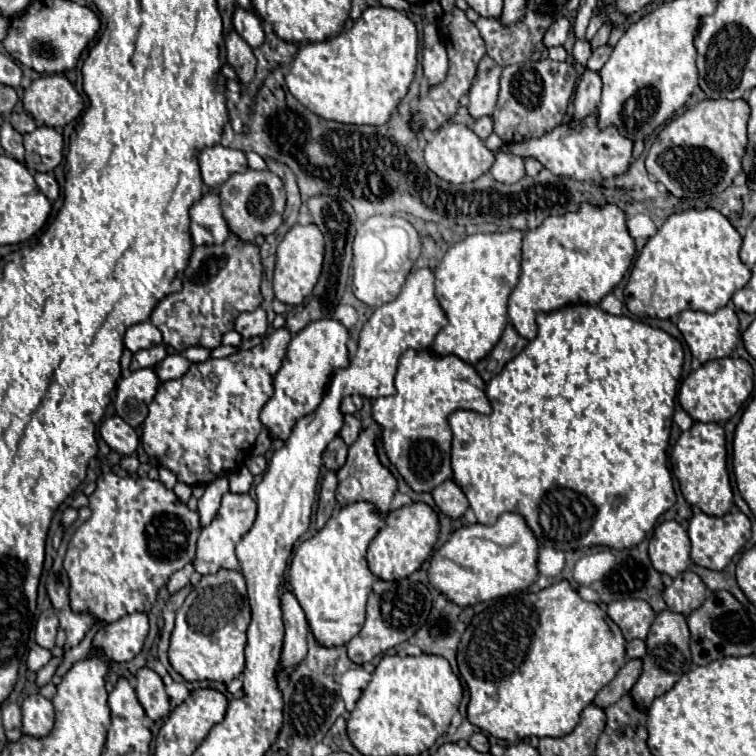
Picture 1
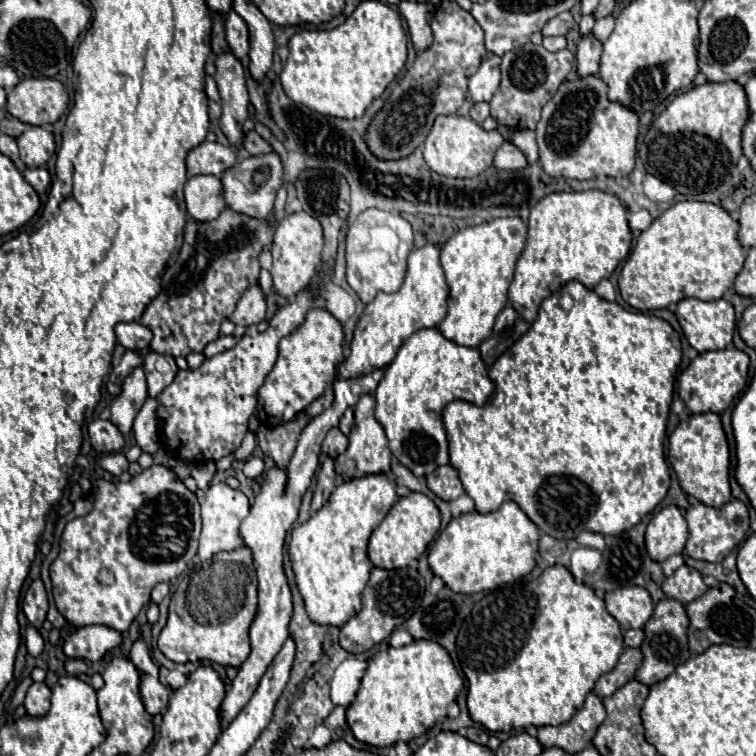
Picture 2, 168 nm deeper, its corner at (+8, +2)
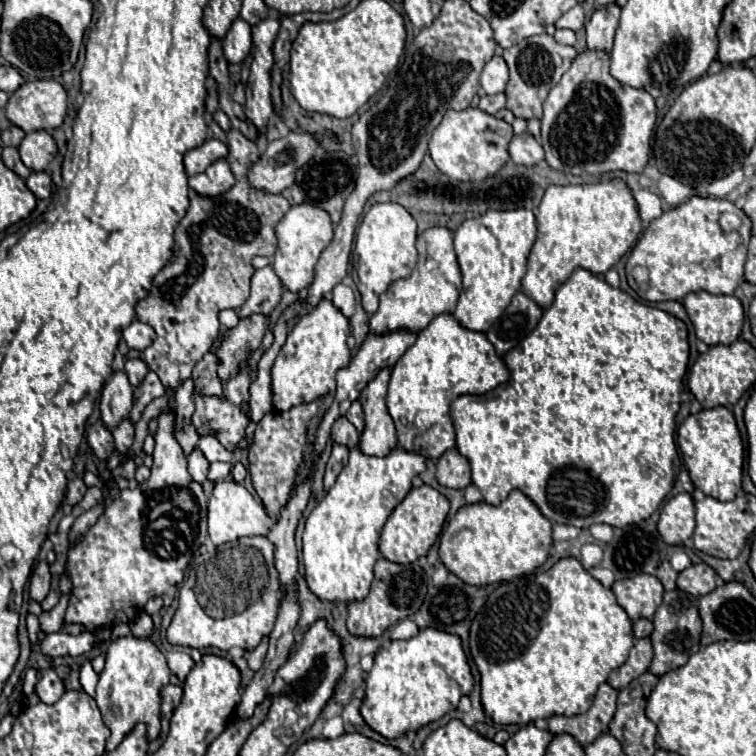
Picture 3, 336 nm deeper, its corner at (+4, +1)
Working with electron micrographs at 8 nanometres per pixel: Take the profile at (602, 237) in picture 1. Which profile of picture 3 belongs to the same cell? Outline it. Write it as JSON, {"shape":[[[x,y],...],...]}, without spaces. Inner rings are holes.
{"shape":[[[622,179],[586,185],[550,185],[536,209],[538,237],[528,257],[528,271],[522,277],[522,291],[542,309],[550,307],[556,289],[578,267],[604,275],[630,251],[642,231],[636,199]]]}

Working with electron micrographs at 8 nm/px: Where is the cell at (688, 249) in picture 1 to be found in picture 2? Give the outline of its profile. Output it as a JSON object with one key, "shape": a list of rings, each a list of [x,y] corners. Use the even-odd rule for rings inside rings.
{"shape":[[[676,202],[640,234],[622,266],[618,288],[624,302],[646,312],[668,308],[684,298],[706,302],[722,298],[732,288],[746,258],[736,232],[738,222],[724,208],[708,202]]]}

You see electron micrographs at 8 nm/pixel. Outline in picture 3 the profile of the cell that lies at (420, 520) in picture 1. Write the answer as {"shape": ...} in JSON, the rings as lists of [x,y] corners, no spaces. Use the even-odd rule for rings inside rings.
{"shape":[[[420,485],[410,489],[410,493],[402,499],[402,503],[388,517],[382,537],[380,537],[380,553],[394,563],[414,563],[418,557],[426,555],[428,549],[436,543],[442,533],[450,503],[448,499],[430,485]]]}

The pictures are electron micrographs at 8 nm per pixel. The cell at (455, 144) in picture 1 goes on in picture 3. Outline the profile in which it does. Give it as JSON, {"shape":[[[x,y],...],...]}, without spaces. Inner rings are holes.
{"shape":[[[448,109],[440,125],[434,129],[428,147],[432,161],[448,177],[458,181],[482,181],[490,175],[496,175],[506,165],[506,161],[510,159],[508,143],[512,141],[512,137],[514,131],[510,123],[496,119],[490,113],[482,113],[482,109]]]}

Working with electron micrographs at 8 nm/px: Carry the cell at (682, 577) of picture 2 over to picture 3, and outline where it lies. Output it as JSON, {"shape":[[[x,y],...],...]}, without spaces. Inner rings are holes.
{"shape":[[[698,563],[698,565],[692,565],[692,567],[684,569],[678,575],[676,583],[682,591],[686,591],[694,597],[700,597],[700,595],[706,595],[706,593],[716,589],[716,573],[710,565]]]}

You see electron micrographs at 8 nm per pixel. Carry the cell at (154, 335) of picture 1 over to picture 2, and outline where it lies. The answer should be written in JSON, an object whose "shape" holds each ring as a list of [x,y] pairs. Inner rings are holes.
{"shape":[[[122,322],[116,326],[116,338],[126,350],[146,350],[150,346],[152,332],[140,322]]]}

